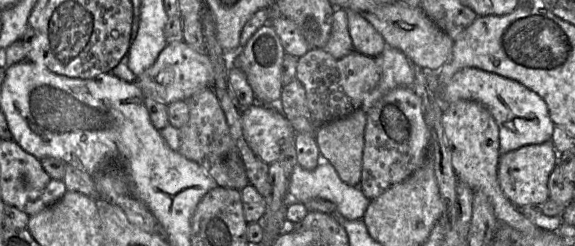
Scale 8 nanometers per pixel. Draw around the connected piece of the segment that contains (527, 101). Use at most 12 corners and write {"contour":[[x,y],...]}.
{"contour":[[478,68],[449,82],[423,69],[448,106],[484,105],[499,152],[552,140],[546,102],[521,83]]}

